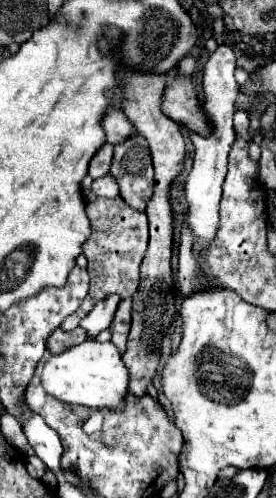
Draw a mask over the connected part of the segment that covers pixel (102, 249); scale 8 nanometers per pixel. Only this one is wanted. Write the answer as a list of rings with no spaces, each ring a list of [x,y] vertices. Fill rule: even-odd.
[[[120,196],[118,198],[96,198],[88,202],[86,214],[92,222],[92,234],[82,244],[82,254],[88,258],[88,274],[90,274],[90,292],[80,304],[80,308],[70,314],[62,322],[62,330],[74,330],[80,320],[94,308],[98,300],[108,294],[120,294],[122,298],[130,298],[140,284],[140,262],[144,258],[148,246],[148,218],[146,212],[134,210]]]

